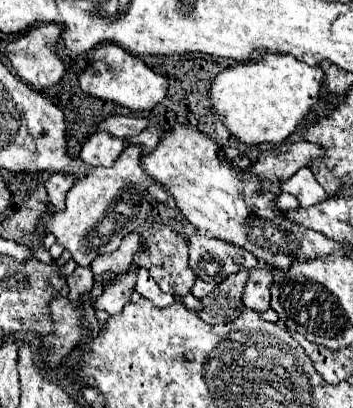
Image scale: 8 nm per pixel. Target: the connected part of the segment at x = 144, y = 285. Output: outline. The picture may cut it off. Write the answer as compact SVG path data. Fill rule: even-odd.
M138 268L138 270L136 270L134 290L136 290L142 298L146 298L146 300L150 300L152 304L162 306L162 308L166 308L166 306L170 306L170 302L174 302L174 296L162 292L160 286L154 282L154 278L148 274L146 268Z

